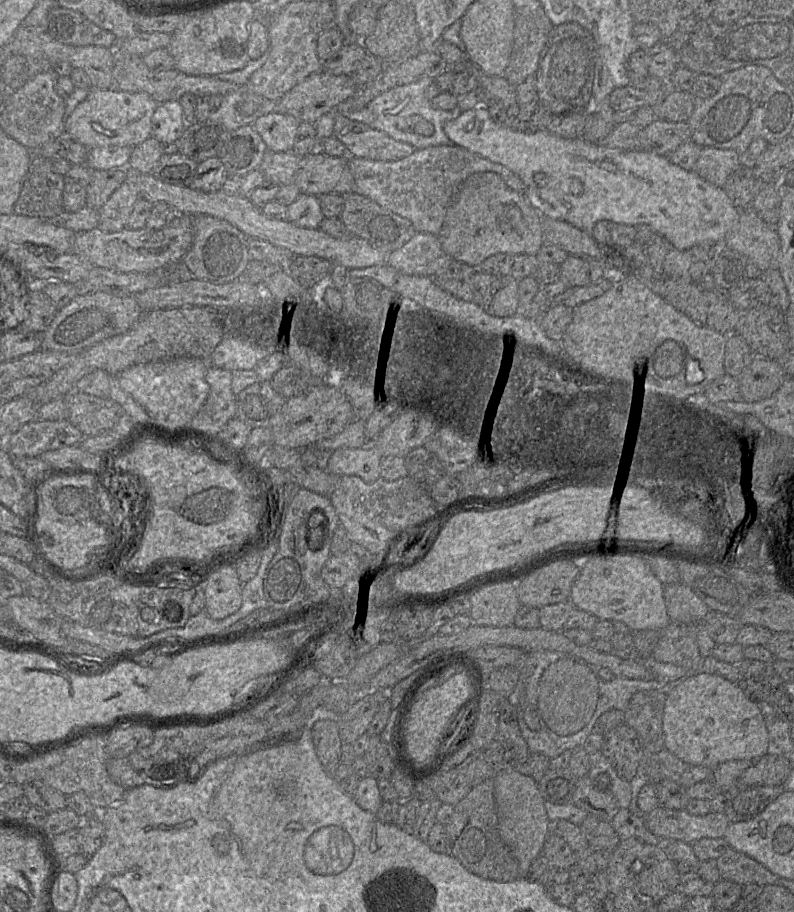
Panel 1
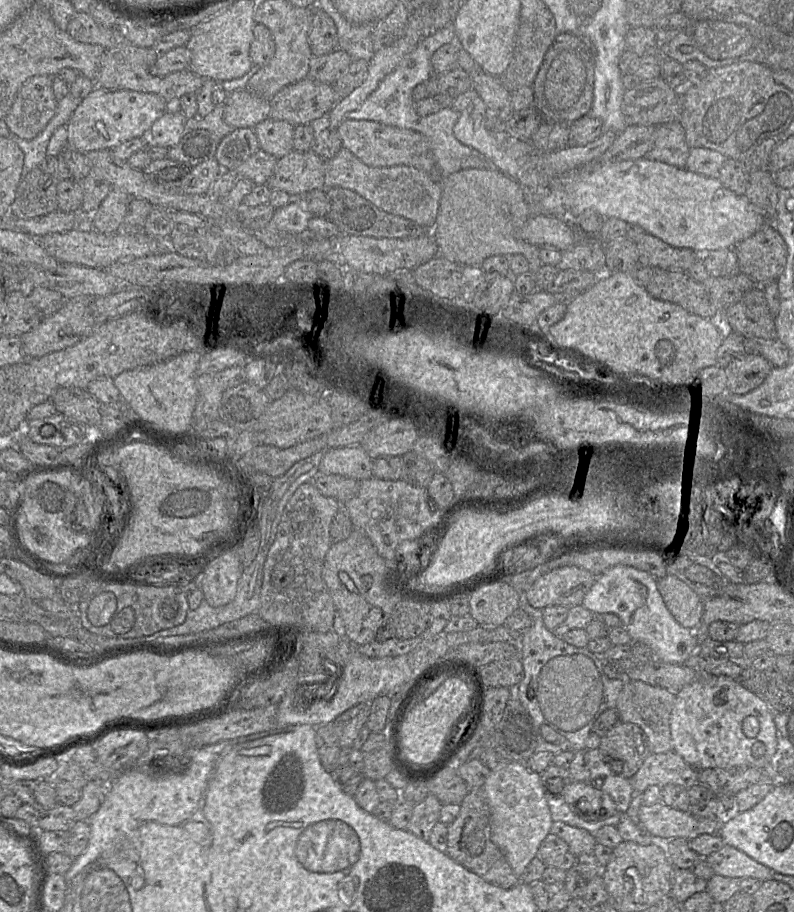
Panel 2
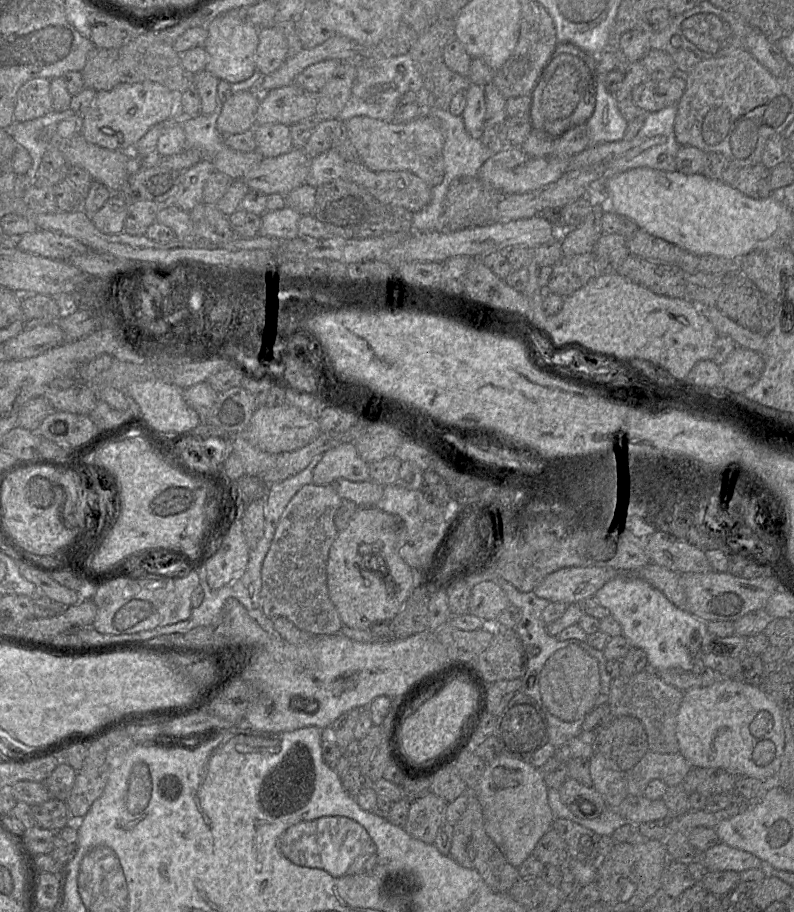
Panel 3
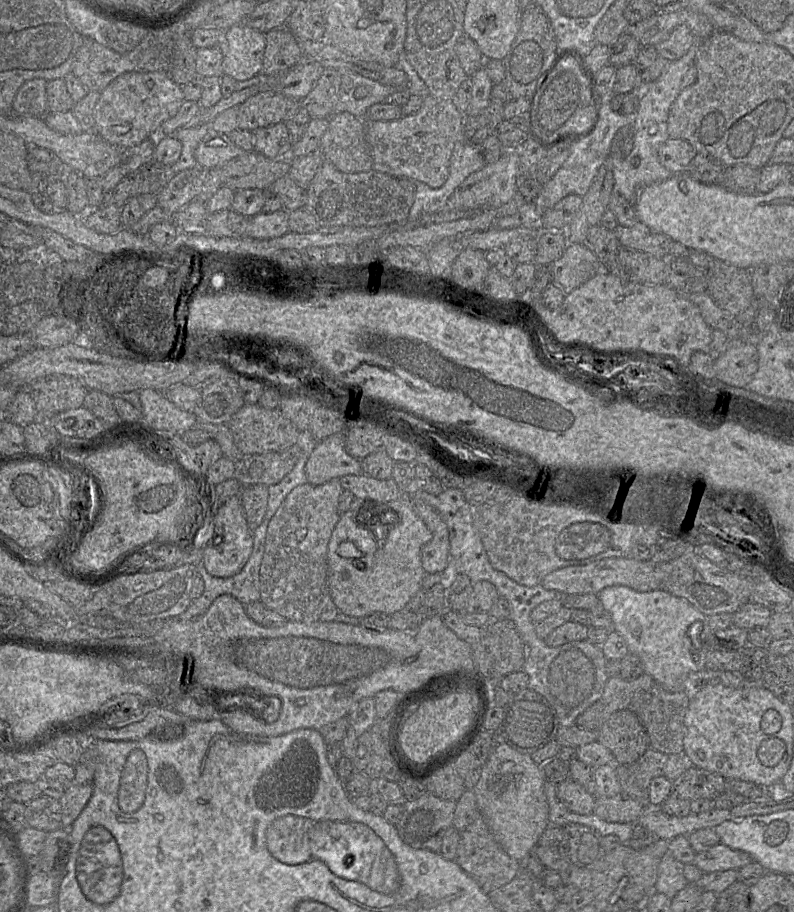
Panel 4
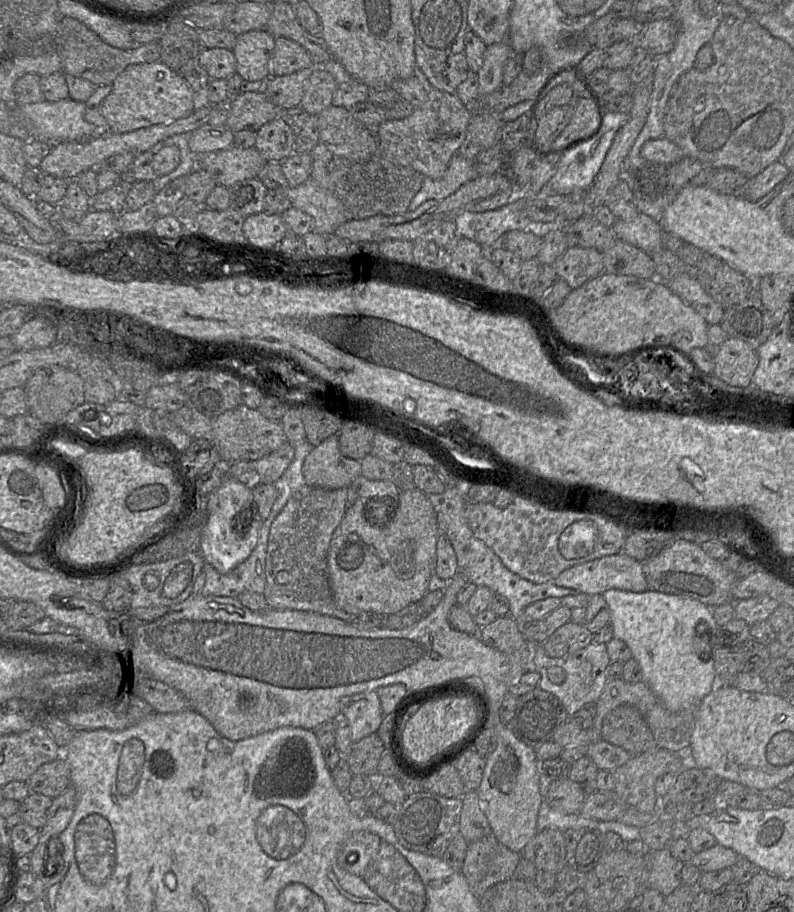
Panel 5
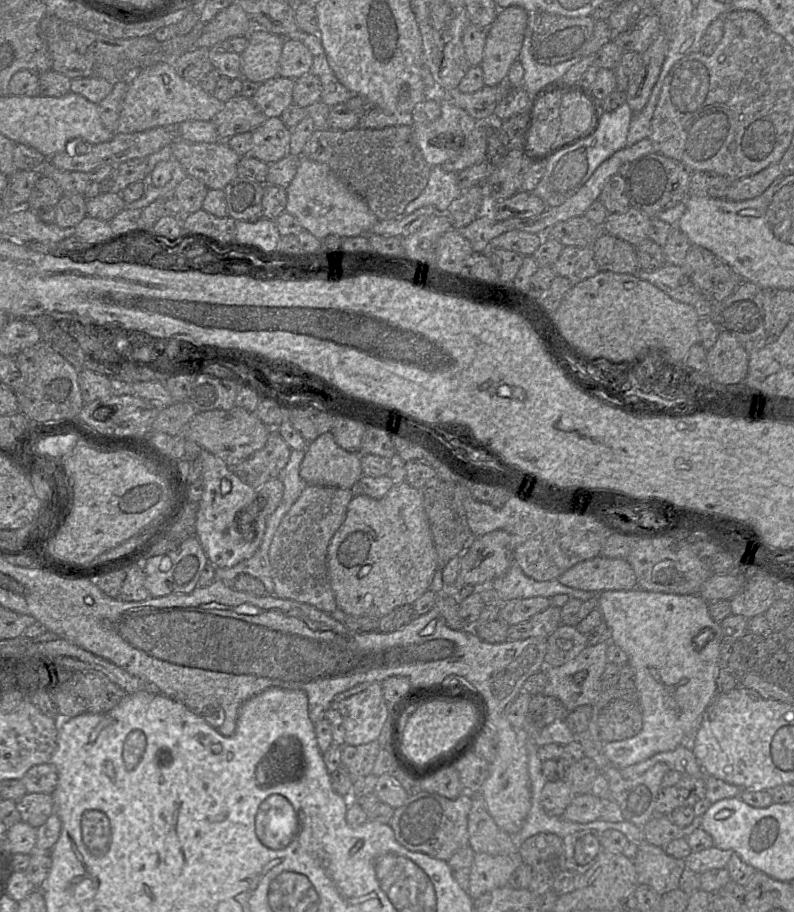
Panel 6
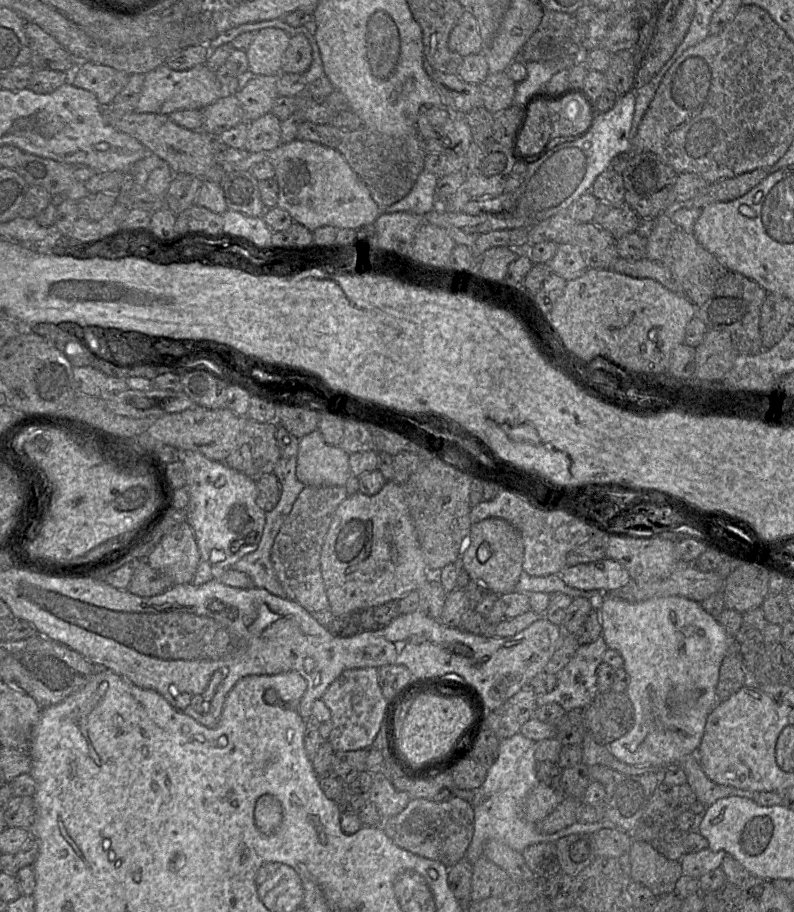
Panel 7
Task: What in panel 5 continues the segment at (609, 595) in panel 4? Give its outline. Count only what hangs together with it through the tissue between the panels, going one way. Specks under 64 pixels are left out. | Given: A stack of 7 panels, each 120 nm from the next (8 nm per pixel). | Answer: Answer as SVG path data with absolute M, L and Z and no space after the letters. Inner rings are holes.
M649 588L643 592L609 589L603 597L610 610L613 636L629 646L641 667L642 681L668 710L695 708L696 715L699 702L718 684L713 661L718 624L713 610L699 600ZM699 621L708 623L708 633L698 631Z

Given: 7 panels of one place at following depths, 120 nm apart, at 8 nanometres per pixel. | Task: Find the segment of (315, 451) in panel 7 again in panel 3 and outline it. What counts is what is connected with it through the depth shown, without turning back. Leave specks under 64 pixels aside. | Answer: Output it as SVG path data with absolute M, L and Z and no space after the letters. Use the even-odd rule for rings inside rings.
M353 442L342 443L321 455L313 470L312 483L327 485L344 478L352 482L369 480L369 467L358 454Z

